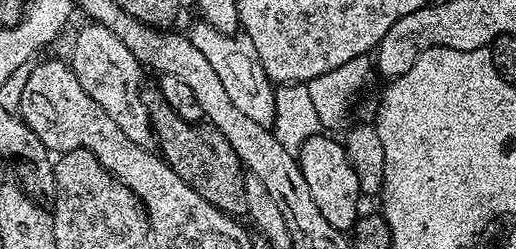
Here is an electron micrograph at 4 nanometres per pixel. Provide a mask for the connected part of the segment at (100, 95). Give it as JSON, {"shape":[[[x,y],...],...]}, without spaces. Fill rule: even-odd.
{"shape":[[[89,22],[87,26],[76,35],[76,48],[72,51],[72,59],[70,58],[72,71],[78,77],[84,92],[96,102],[97,107],[108,114],[110,121],[114,121],[118,129],[122,129],[122,133],[126,133],[130,141],[134,141],[139,147],[151,148],[154,143],[154,135],[152,139],[154,124],[152,112],[148,110],[146,95],[140,92],[142,64],[134,57],[134,53],[130,53],[130,49],[126,49],[126,45],[122,45],[122,41],[118,41],[118,37],[114,37],[114,33],[110,33],[110,29],[94,22]]]}

